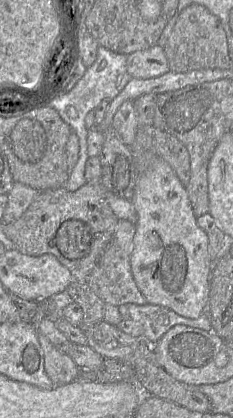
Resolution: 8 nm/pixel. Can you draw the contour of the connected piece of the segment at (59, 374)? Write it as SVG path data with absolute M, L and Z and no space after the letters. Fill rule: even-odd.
M38 334L38 340L44 353L44 370L54 386L78 379L80 369L68 354L57 350L42 334Z

